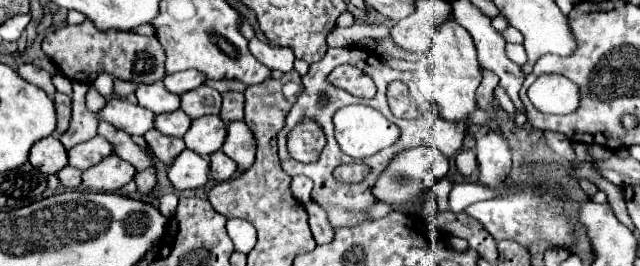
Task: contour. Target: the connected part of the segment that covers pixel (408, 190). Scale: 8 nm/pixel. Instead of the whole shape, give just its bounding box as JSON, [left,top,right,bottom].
[372,146,448,214]

